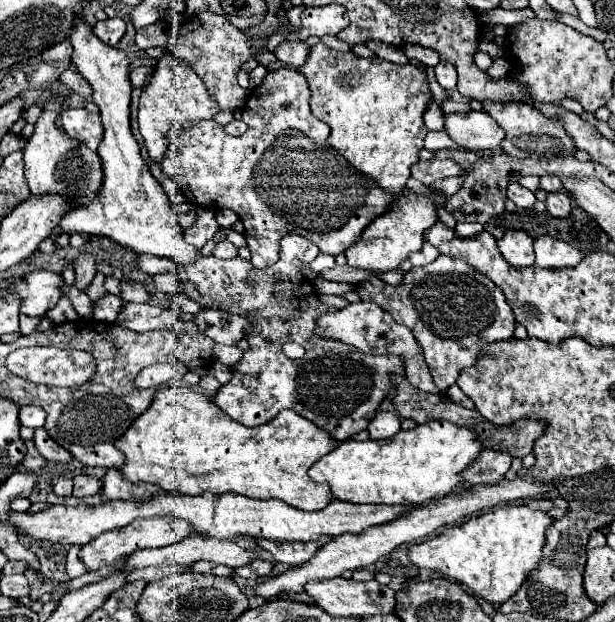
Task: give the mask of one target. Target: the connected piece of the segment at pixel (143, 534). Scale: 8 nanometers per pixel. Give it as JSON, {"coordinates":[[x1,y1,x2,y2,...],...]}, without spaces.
{"coordinates":[[148,517,148,519,138,519,132,521,130,525,122,527,122,529,114,529,114,531,106,531,102,535,98,535,94,541,86,543,84,547,80,547,80,559,86,563,88,571,96,571,104,565,110,567,118,567,122,569,124,563,122,559,130,553,134,553,136,549,144,549,144,547,166,547,172,543,178,543,182,539,188,539,194,535,194,529,190,529,190,523,182,521,182,517]]}

